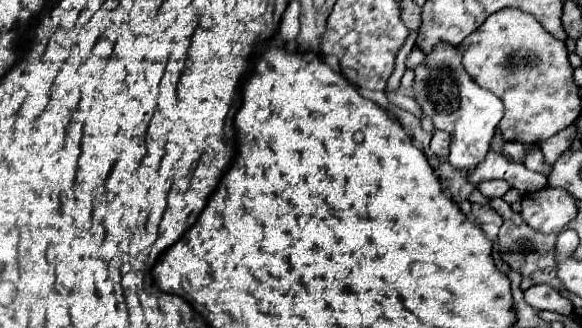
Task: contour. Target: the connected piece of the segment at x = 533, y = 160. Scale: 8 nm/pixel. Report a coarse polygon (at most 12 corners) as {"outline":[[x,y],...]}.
{"outline":[[538,148],[524,156],[522,164],[548,176],[550,166],[544,164]]}

